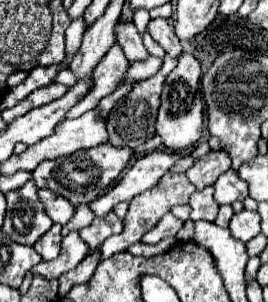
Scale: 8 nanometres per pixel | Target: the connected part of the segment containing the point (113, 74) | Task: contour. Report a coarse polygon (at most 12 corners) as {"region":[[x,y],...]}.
{"region":[[115,42],[93,70],[93,90],[71,110],[81,116],[111,94],[129,70]]}

